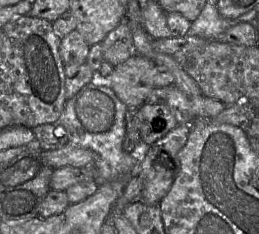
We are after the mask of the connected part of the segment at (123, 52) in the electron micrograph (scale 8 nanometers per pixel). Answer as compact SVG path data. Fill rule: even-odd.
M127 20L109 32L101 43L104 60L114 67L136 54L132 32Z

